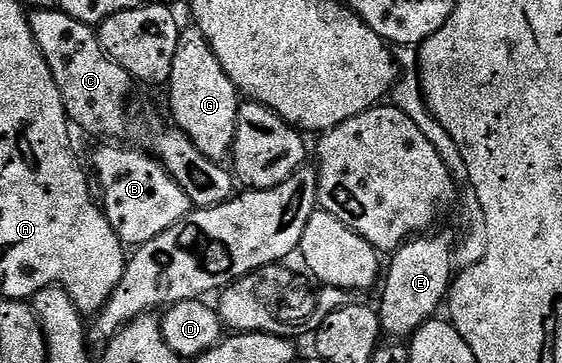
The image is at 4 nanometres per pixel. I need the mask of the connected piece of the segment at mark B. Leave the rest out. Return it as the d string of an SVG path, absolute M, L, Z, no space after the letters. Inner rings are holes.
M110 146L114 148L102 148L94 156L94 168L98 171L96 184L102 187L100 192L100 204L104 209L112 230L122 239L123 245L137 246L146 244L152 238L164 234L180 218L187 216L192 211L190 198L186 191L170 177L165 166L158 161L149 151L138 146Z

